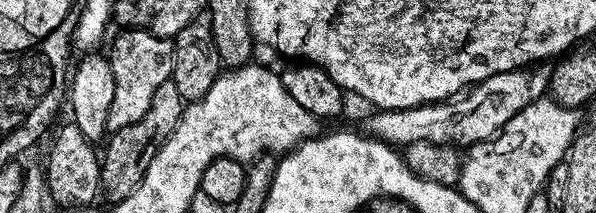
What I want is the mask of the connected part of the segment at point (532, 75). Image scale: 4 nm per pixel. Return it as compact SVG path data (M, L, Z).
M547 64L511 69L473 85L467 91L430 105L415 105L409 109L376 109L364 121L363 132L375 141L385 141L393 147L429 141L435 145L467 147L480 141L489 141L530 103L541 100L548 93L552 70Z

